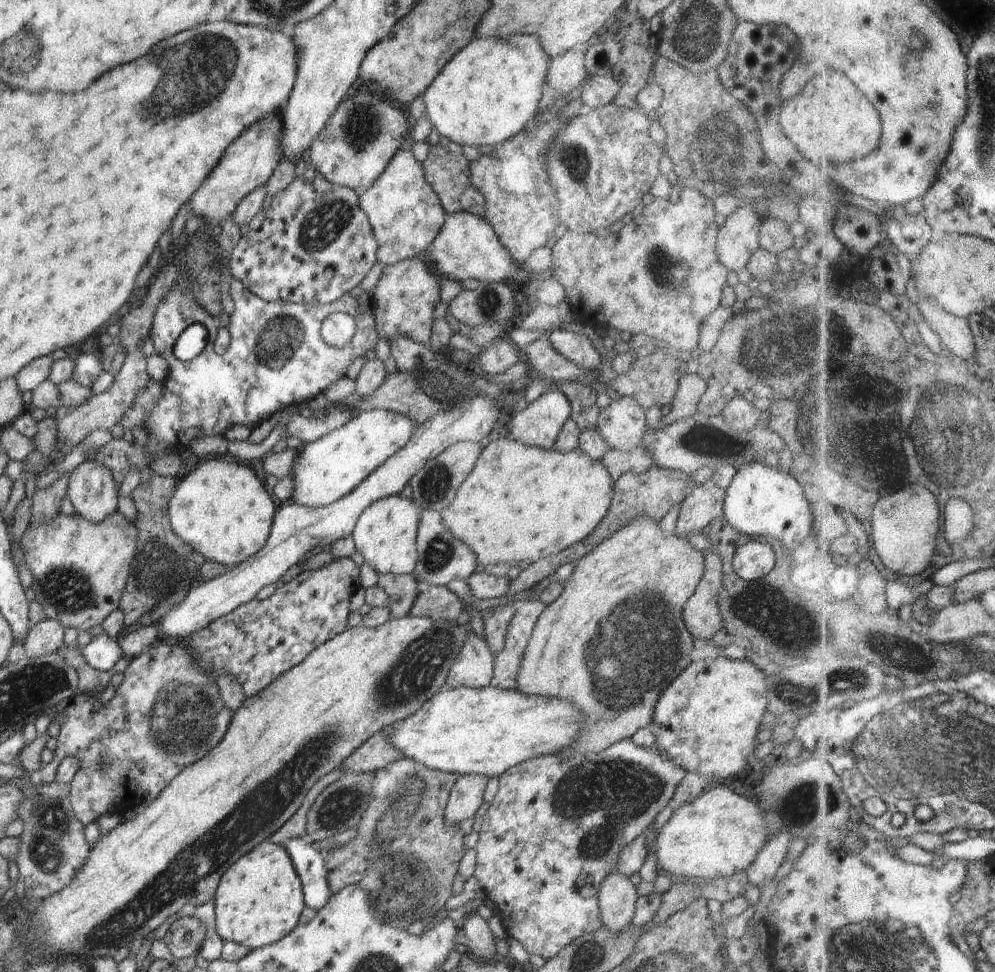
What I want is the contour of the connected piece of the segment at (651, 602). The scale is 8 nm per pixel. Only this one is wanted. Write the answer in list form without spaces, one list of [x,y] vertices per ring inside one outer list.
[[[646,517],[634,519],[623,529],[616,531],[611,537],[603,540],[592,552],[579,559],[574,572],[565,581],[563,593],[552,603],[549,604],[543,613],[537,618],[534,630],[528,641],[523,661],[517,674],[518,690],[527,695],[542,695],[564,700],[574,700],[584,714],[583,730],[570,750],[576,753],[597,753],[607,749],[611,744],[629,739],[639,729],[645,726],[653,727],[653,708],[656,701],[660,698],[663,690],[680,674],[691,662],[690,651],[694,648],[694,638],[686,628],[683,619],[683,608],[686,601],[698,586],[705,569],[705,556],[687,541],[673,533],[665,533],[658,527],[658,522]]]

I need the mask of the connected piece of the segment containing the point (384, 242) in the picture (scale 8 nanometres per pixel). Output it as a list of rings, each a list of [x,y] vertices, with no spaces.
[[[407,147],[398,151],[387,164],[384,172],[365,191],[359,194],[359,205],[366,213],[377,242],[377,260],[385,265],[393,265],[401,260],[423,257],[431,242],[446,222],[448,213],[442,206],[434,189],[426,182],[421,163],[416,161],[412,150]]]

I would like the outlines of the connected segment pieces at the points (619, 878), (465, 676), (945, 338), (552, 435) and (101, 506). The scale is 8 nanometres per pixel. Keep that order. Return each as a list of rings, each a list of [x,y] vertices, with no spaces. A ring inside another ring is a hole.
[[[618,872],[610,873],[599,888],[601,921],[613,933],[619,933],[632,923],[638,898],[635,885],[629,877]]]
[[[468,633],[458,656],[447,673],[446,688],[481,689],[491,684],[495,658],[487,642],[476,633]]]
[[[920,300],[919,306],[922,306],[920,310],[931,328],[939,334],[943,344],[947,345],[953,354],[962,358],[973,357],[976,339],[970,318],[950,314],[934,301]]]
[[[558,389],[547,390],[526,408],[511,415],[510,436],[526,446],[551,449],[555,446],[558,433],[571,418],[571,404]]]
[[[86,458],[69,474],[67,496],[70,498],[75,512],[87,521],[99,523],[116,512],[118,507],[118,484],[111,472],[100,461]]]

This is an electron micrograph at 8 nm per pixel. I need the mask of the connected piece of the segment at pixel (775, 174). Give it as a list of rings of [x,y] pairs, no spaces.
[[[657,54],[653,63],[652,80],[662,87],[664,100],[656,109],[658,122],[666,132],[664,154],[674,162],[673,171],[678,176],[677,184],[672,186],[667,198],[675,203],[680,199],[680,192],[686,189],[696,189],[707,199],[714,201],[717,197],[731,195],[728,188],[736,184],[753,182],[752,179],[780,179],[781,173],[770,162],[768,155],[761,148],[760,133],[757,122],[749,108],[737,101],[718,80],[717,69],[708,69],[699,73],[692,72],[673,60]]]

